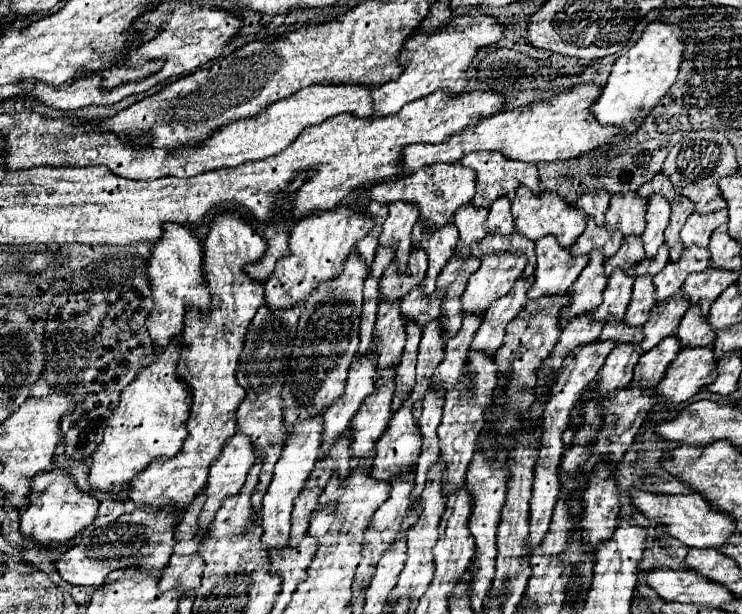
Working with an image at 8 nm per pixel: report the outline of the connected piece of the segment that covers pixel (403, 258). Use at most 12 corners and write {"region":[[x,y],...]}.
{"region":[[389,204],[381,246],[397,242],[394,260],[403,274],[411,250],[417,206]]}

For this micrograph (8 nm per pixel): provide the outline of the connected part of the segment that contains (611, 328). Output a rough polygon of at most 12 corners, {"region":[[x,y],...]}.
{"region":[[609,322],[599,340],[633,342],[635,328]]}

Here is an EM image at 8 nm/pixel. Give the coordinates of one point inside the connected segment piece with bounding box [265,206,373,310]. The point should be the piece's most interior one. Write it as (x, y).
(321, 243)

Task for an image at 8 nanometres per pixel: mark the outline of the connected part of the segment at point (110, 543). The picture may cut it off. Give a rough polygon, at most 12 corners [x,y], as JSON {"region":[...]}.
{"region":[[137,508],[55,562],[101,588],[119,568],[163,570],[183,510]]}

